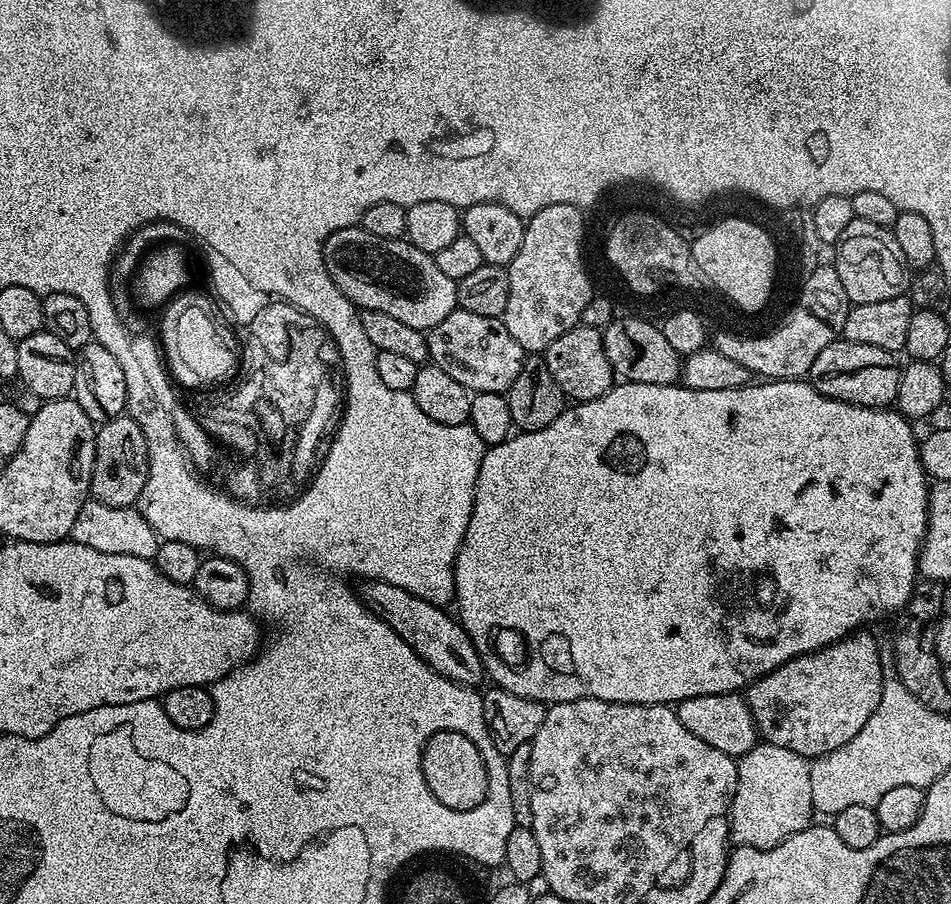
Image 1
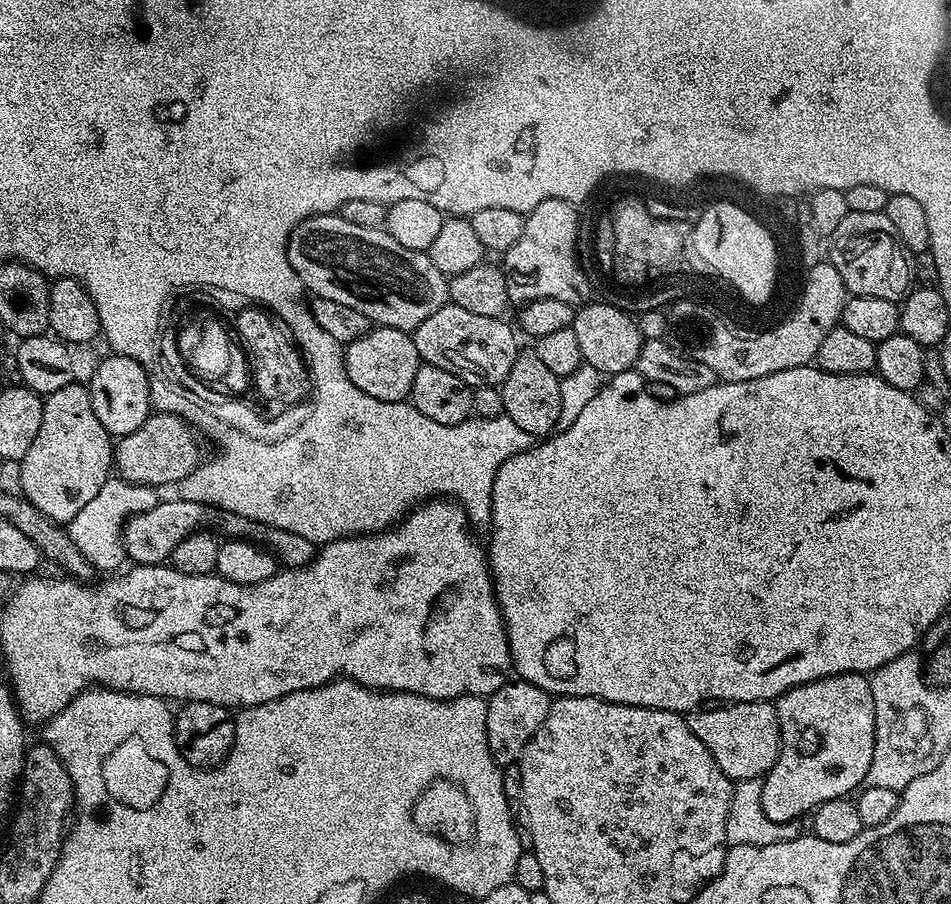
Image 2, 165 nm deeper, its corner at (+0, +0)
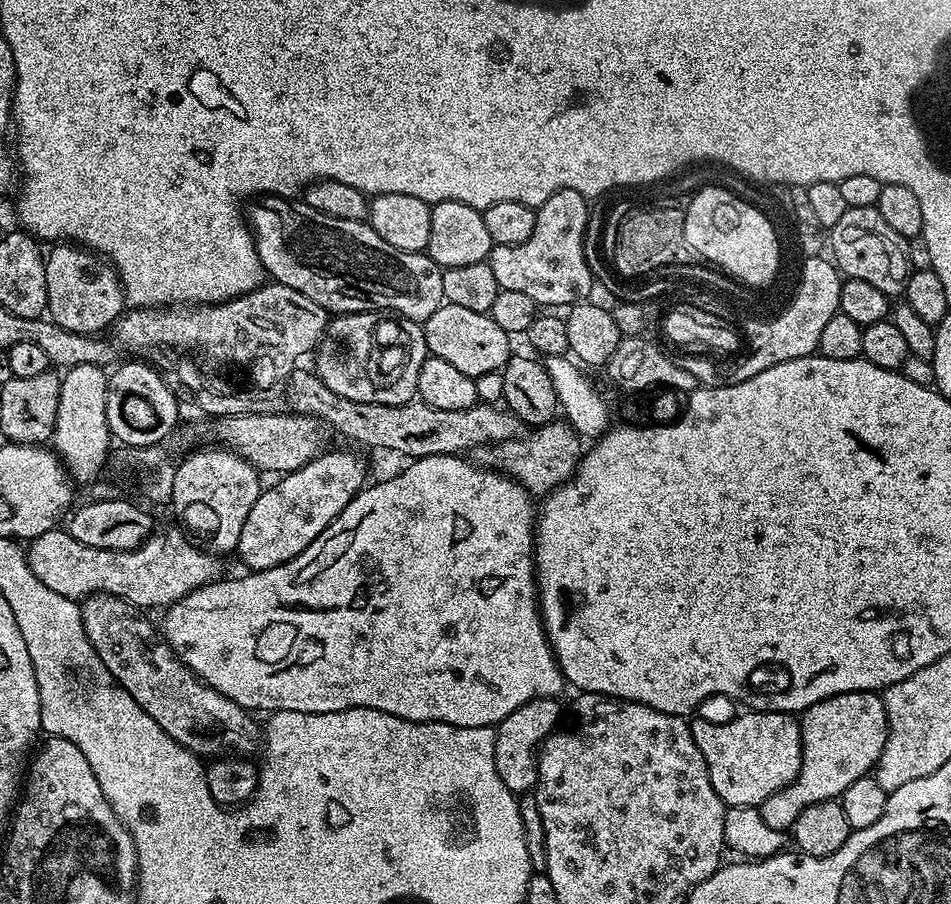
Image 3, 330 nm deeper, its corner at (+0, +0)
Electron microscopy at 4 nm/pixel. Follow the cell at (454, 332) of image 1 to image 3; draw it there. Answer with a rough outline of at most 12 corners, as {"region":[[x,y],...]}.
{"region":[[445,302],[422,327],[429,353],[473,378],[501,371],[510,335]]}

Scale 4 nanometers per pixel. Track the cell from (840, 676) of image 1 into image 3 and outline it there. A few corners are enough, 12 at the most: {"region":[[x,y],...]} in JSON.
{"region":[[847,692],[799,717],[802,766],[758,805],[788,832],[869,775],[888,737],[883,695]]}

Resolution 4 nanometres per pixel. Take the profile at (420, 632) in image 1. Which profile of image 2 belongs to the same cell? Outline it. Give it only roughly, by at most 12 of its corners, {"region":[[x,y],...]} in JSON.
{"region":[[179,498],[124,524],[133,565],[163,564],[201,530],[263,545],[284,568],[318,555],[302,534]]}

